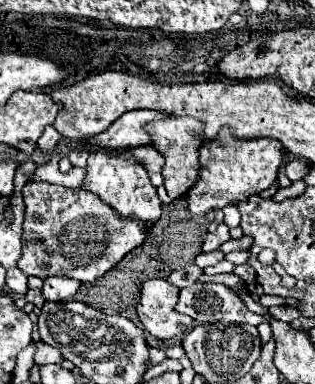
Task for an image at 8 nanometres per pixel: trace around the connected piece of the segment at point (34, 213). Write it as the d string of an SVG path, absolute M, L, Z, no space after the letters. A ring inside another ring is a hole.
M26 183L24 203L26 223L22 225L22 257L18 259L18 269L28 277L36 275L44 279L64 275L80 283L92 283L148 235L148 227L140 227L140 221L124 225L124 219L118 219L118 215L90 191L66 189L52 183Z

